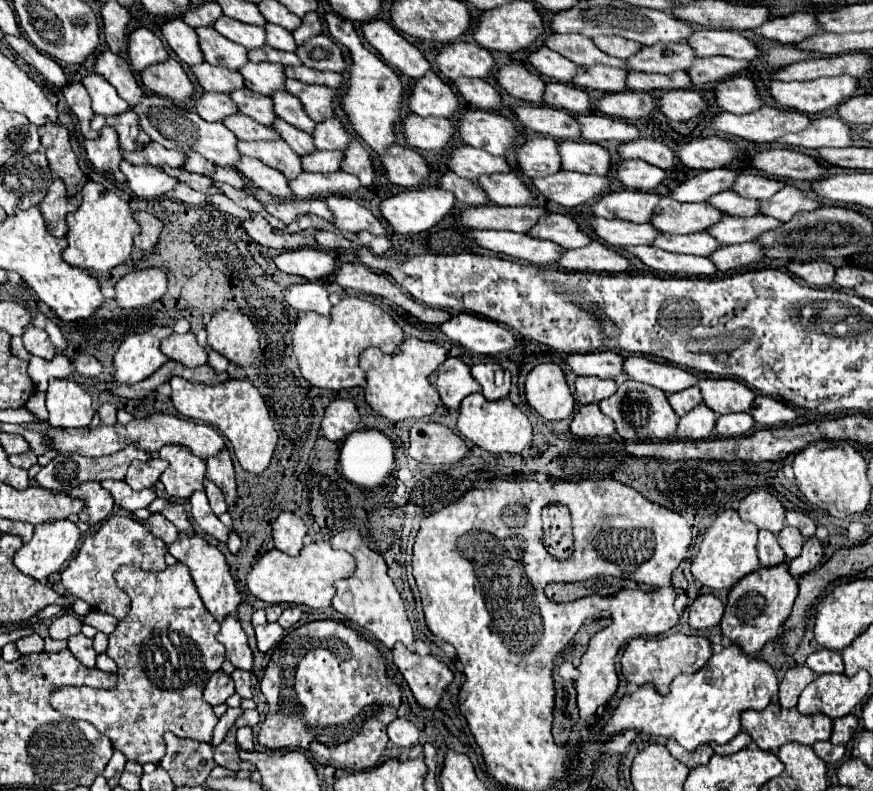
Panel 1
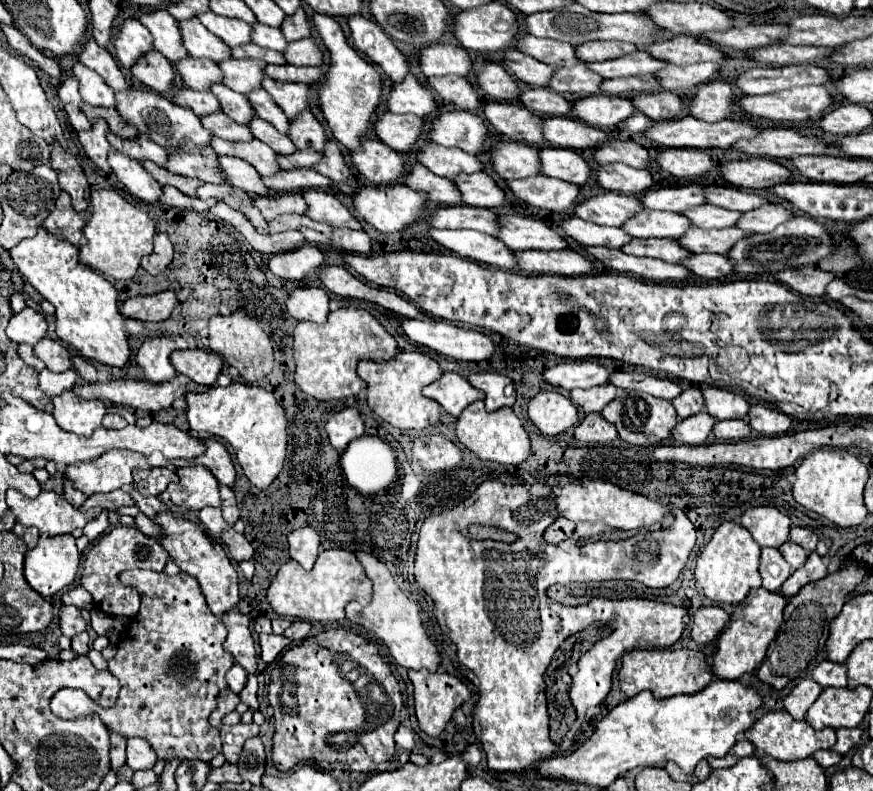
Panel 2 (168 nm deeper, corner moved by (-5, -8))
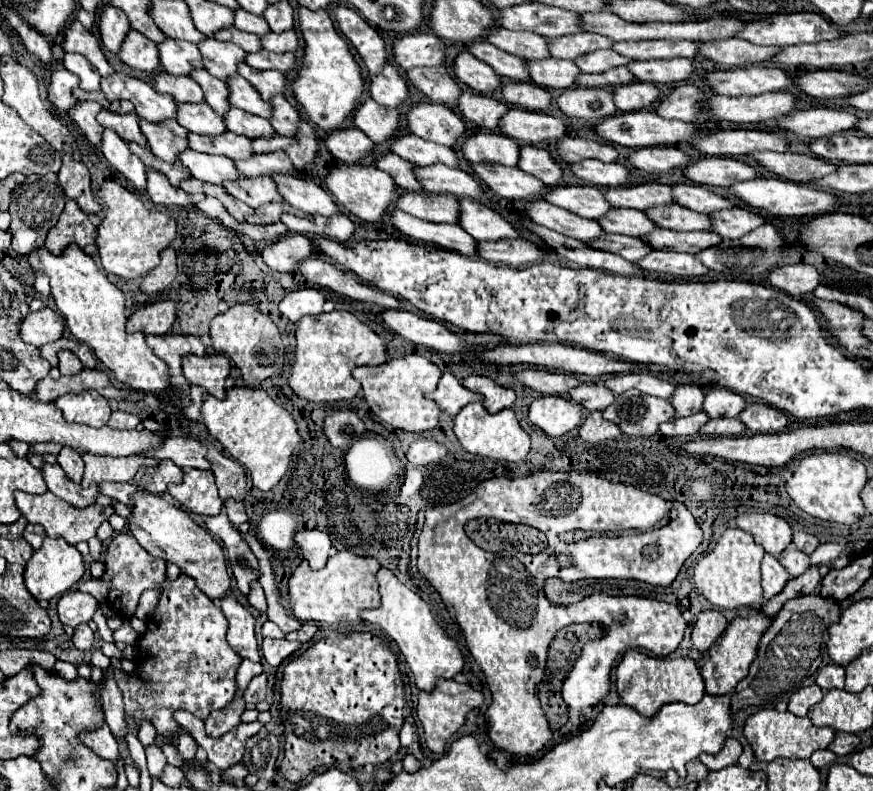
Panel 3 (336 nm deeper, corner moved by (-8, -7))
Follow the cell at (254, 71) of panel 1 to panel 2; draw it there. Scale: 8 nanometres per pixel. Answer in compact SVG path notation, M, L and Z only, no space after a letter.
M230 58L228 62L222 62L220 68L224 70L224 84L228 84L234 92L250 94L252 90L262 88L262 80L266 78L266 64L260 60L236 60Z

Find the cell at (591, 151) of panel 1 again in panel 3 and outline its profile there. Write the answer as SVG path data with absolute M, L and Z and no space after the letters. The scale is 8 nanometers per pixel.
M521 145L519 147L517 167L521 171L537 177L539 181L543 181L549 187L559 185L561 177L563 177L563 169L559 167L559 163L545 149L539 149L533 145Z

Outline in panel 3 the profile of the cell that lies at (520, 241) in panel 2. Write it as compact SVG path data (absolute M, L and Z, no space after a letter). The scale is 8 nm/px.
M457 199L459 219L457 225L463 227L477 241L495 241L499 237L521 237L499 213L487 209L473 199Z

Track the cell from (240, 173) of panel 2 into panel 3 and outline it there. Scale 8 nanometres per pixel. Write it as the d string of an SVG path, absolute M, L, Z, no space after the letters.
M185 149L183 153L179 153L179 161L191 171L195 179L201 179L201 181L221 185L227 179L235 181L239 177L235 163L223 155L209 155L209 153Z

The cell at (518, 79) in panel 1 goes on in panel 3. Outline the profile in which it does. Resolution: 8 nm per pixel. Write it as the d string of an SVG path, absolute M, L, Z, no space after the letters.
M459 51L459 55L453 59L453 75L473 91L485 95L493 93L501 85L495 71L489 65L475 61L475 57L471 57L467 51Z

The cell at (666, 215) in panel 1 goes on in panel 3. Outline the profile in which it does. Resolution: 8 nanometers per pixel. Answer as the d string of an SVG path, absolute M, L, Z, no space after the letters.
M609 209L603 217L597 219L597 223L605 233L621 233L631 237L647 235L655 229L655 225L647 221L647 215L635 209Z

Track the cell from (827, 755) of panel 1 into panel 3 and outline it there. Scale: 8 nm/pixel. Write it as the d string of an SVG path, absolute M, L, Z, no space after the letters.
M823 749L823 751L815 751L813 755L811 755L811 765L815 767L815 769L821 769L821 767L825 767L825 765L829 765L829 763L833 763L835 761L835 753L833 751L829 751L829 749Z

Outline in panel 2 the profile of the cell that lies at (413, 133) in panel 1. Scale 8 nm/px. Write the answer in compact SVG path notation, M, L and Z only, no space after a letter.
M386 112L374 124L378 138L394 148L396 152L410 152L418 138L422 136L426 122L412 114L392 114Z

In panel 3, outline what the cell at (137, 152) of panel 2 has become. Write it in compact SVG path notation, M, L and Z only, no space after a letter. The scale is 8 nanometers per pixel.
M101 109L101 113L97 115L97 121L99 121L103 127L113 127L115 133L117 133L121 139L125 139L125 141L135 141L135 143L147 147L147 141L145 141L145 137L143 137L143 133L139 131L139 119L137 119L135 113L119 115L119 113Z

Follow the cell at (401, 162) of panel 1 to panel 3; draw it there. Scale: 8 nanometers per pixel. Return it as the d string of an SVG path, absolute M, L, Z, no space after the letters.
M343 127L343 129L335 129L331 133L327 133L327 137L323 139L327 151L341 159L343 163L367 163L367 157L375 157L375 143L371 143L371 139L361 133L355 127Z

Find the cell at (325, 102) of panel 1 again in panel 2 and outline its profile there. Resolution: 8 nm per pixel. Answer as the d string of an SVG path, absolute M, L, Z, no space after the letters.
M264 78L262 88L274 98L274 102L288 114L288 118L298 118L304 110L310 110L306 84L298 82L276 82L272 78Z

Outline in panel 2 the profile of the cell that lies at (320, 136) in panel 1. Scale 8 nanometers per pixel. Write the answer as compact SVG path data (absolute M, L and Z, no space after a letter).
M304 112L304 114L300 114L300 118L292 120L288 136L292 138L292 142L296 144L298 150L312 148L316 152L322 152L324 144L328 142L326 130L322 128L322 124L316 120L316 116L312 112Z

